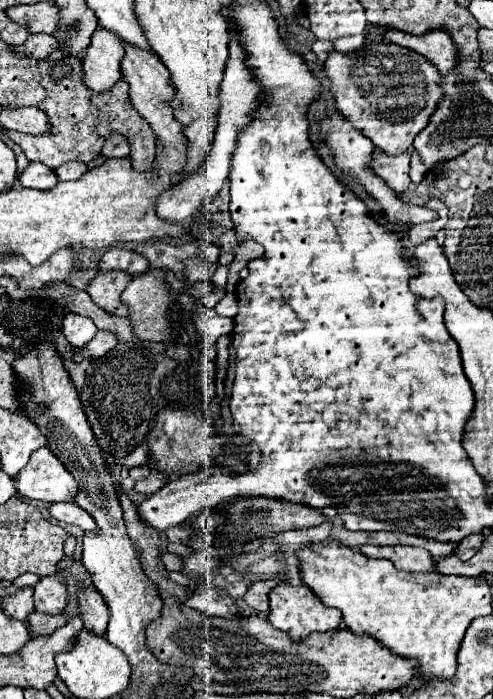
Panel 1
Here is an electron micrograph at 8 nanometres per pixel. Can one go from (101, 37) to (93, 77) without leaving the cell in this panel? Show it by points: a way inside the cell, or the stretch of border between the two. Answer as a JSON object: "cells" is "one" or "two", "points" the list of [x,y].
{"cells":"one","points":[[103,57]]}

